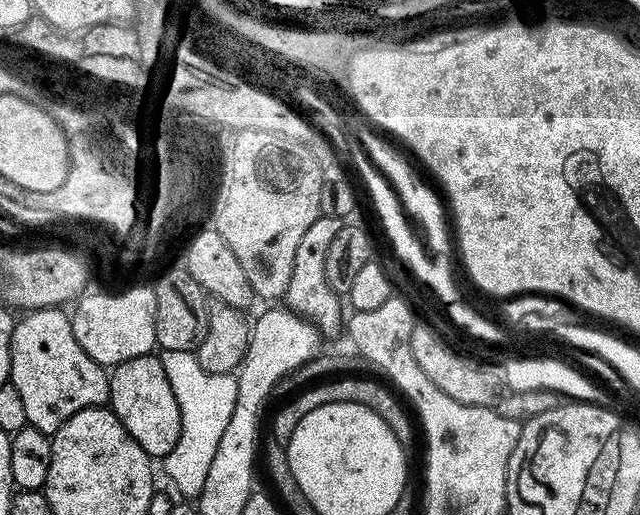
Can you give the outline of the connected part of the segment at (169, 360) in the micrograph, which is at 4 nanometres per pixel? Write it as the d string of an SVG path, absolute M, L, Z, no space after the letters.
M166 350L160 355L160 360L168 369L171 388L181 413L181 435L175 448L171 448L163 460L165 474L177 485L179 493L197 496L204 486L223 430L235 410L237 379L233 374L207 372L199 364L196 353L187 350Z

